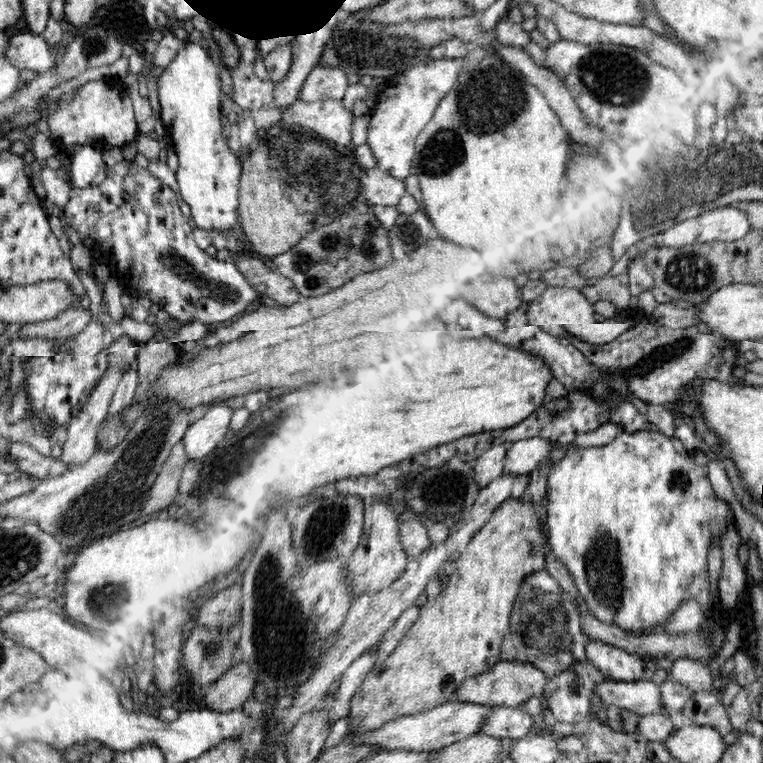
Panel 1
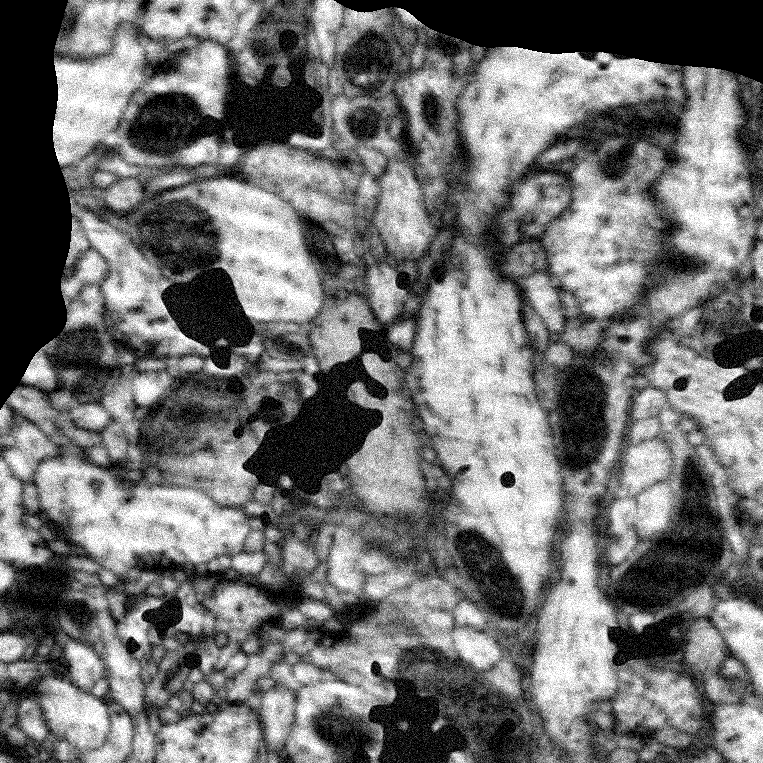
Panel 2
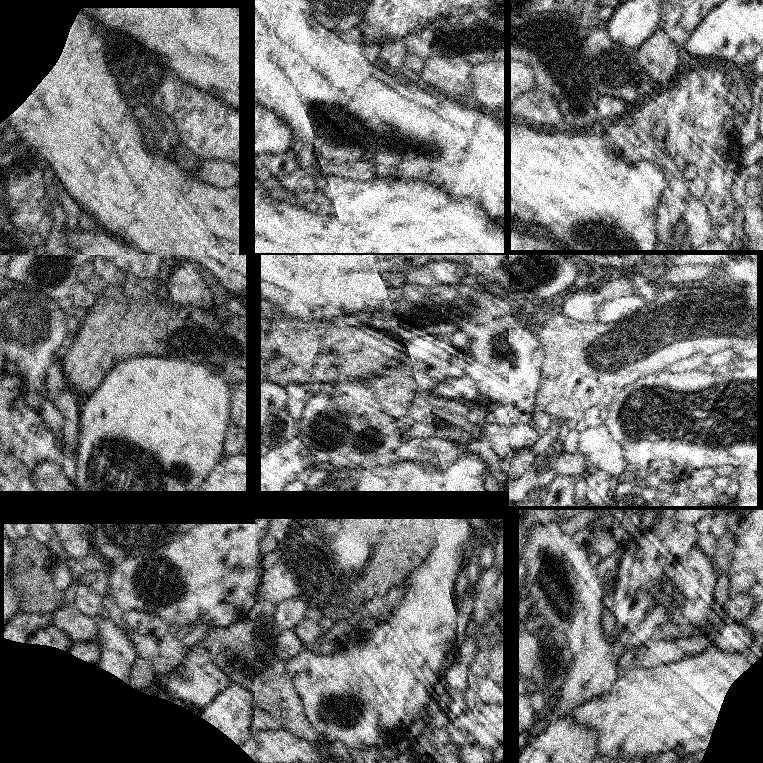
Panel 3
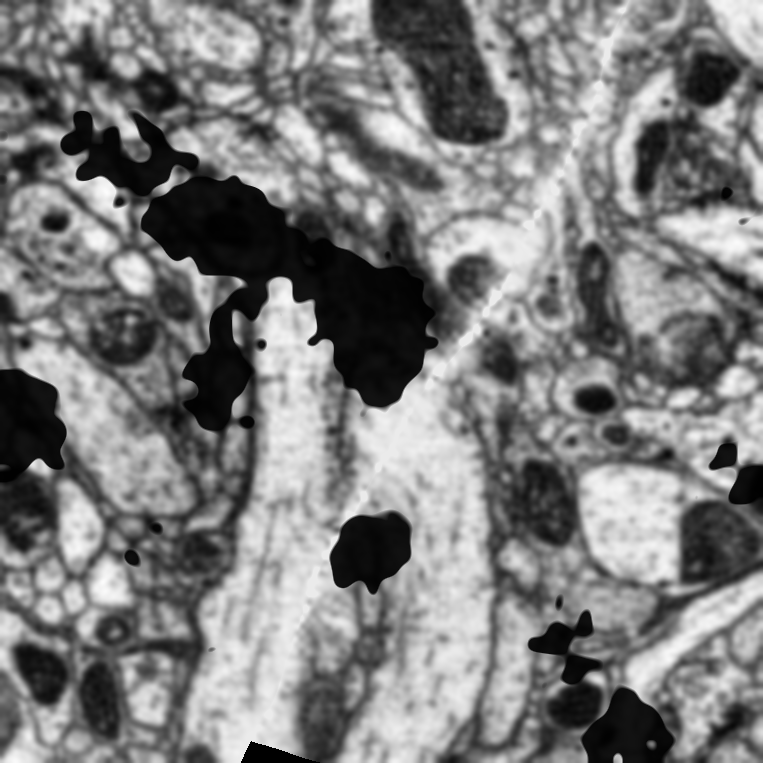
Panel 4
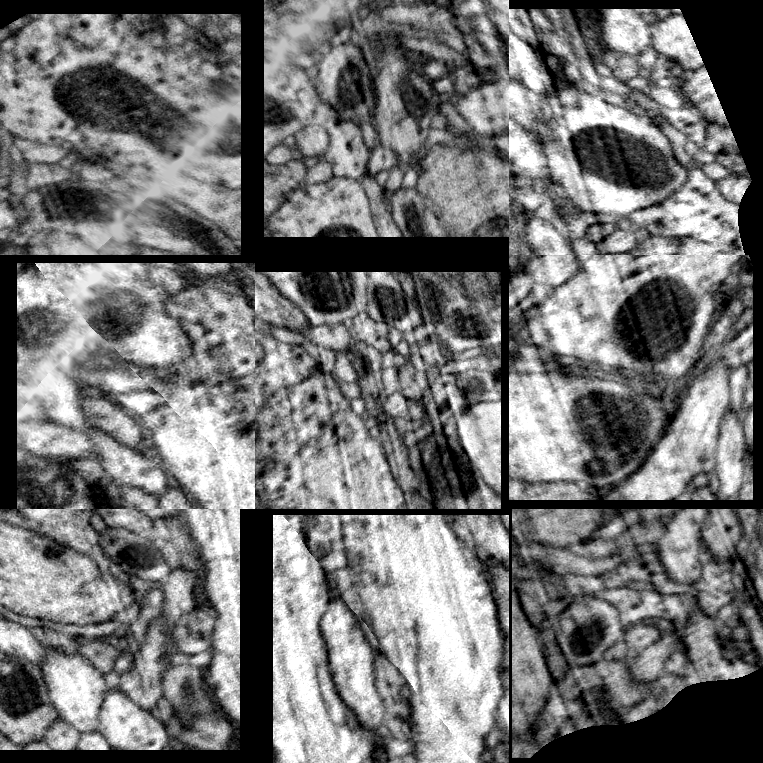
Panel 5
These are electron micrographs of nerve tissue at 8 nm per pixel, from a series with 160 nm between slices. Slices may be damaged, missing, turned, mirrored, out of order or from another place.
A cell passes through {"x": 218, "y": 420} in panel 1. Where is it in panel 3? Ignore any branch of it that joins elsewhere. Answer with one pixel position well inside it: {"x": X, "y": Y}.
{"x": 609, "y": 312}

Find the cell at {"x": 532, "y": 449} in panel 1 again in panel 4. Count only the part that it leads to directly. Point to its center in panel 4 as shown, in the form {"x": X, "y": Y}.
{"x": 371, "y": 600}

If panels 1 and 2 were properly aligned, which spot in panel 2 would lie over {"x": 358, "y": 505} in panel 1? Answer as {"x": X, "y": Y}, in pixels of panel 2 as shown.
{"x": 598, "y": 498}

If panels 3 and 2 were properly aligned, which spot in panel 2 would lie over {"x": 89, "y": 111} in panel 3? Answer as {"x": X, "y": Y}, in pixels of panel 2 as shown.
{"x": 542, "y": 96}

